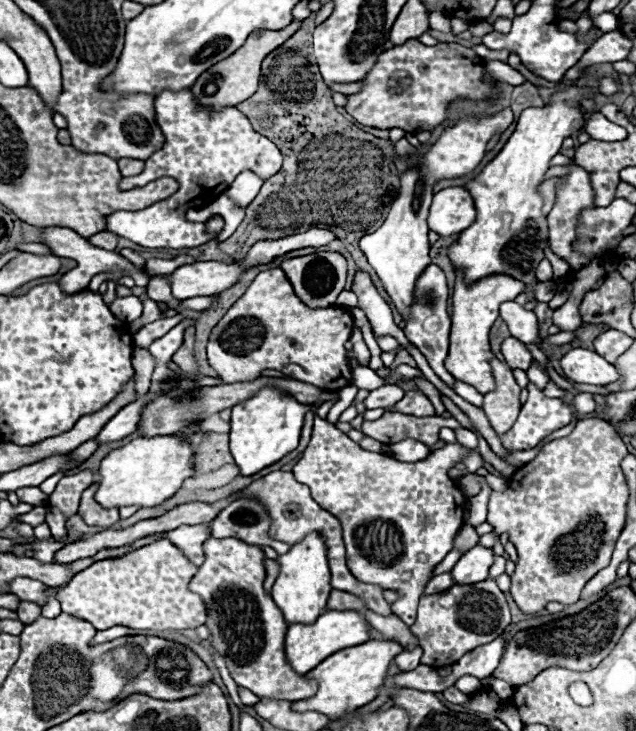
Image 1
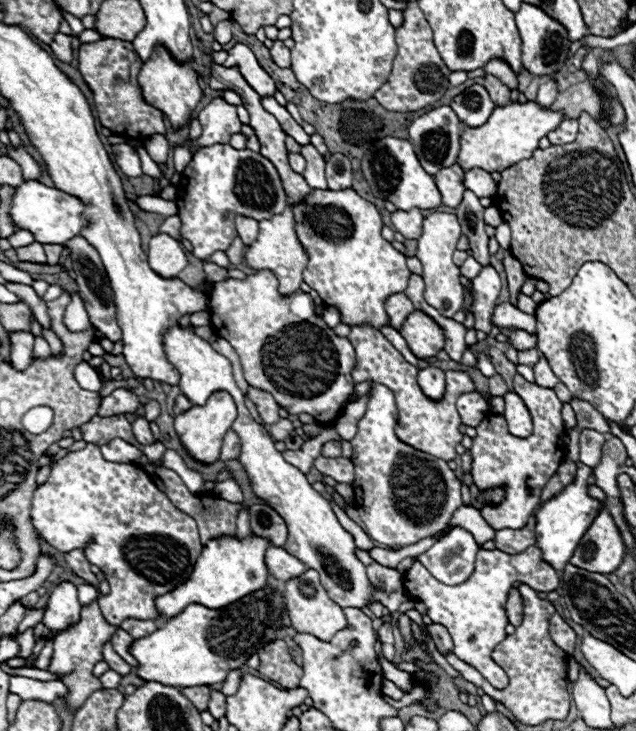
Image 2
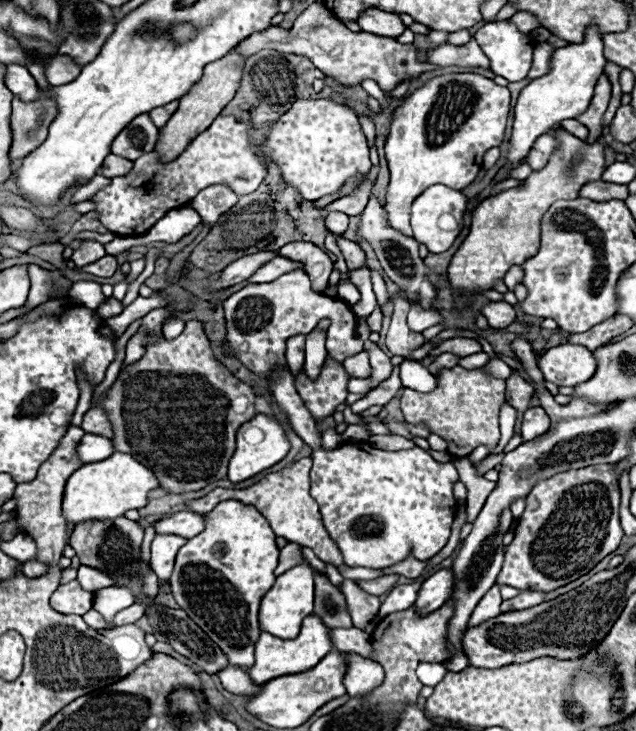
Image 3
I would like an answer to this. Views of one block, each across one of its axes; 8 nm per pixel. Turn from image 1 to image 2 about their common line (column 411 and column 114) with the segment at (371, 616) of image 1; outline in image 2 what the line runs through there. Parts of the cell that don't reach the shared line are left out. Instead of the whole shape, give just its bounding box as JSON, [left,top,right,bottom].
[110,626,138,666]

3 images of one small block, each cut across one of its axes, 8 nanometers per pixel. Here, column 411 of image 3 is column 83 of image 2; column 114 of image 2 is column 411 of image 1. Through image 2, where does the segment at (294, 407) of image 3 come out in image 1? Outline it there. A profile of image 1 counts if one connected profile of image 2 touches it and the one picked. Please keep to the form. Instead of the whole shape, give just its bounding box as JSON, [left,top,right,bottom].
[292,416,466,626]

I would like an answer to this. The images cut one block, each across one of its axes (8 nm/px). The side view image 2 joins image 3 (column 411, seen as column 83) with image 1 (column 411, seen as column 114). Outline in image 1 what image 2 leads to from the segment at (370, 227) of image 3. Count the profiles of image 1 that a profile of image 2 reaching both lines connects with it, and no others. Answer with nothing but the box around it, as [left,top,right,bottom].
[404,264,456,388]

